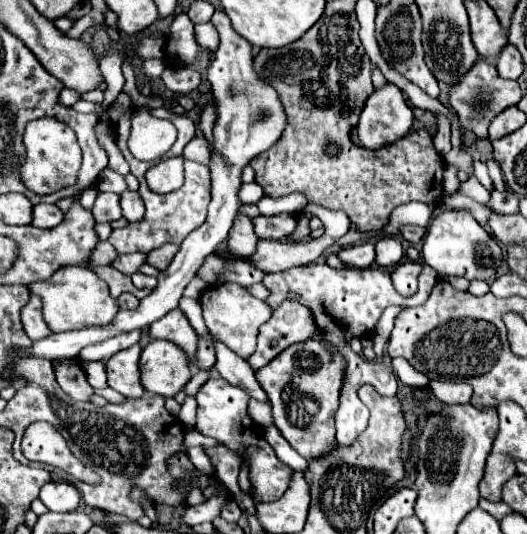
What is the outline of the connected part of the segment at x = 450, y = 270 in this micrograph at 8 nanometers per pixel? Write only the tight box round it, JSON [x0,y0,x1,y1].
[423,211,503,281]

